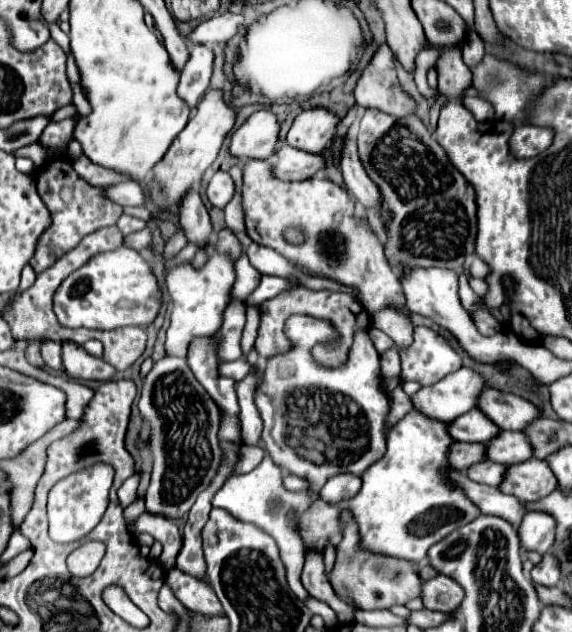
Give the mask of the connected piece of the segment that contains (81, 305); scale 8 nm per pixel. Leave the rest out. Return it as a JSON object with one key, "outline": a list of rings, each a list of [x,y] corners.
{"outline":[[[120,247],[110,253],[100,253],[92,257],[82,269],[68,275],[54,293],[54,313],[64,327],[86,327],[86,329],[120,329],[128,325],[148,327],[162,307],[162,289],[148,261],[130,247]]]}

